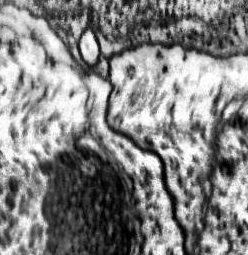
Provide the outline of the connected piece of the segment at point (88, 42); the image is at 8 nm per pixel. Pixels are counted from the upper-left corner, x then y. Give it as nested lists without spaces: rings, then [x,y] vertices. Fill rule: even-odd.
[[[87,28],[79,40],[79,50],[81,50],[81,56],[83,60],[89,64],[89,66],[95,66],[97,64],[97,58],[99,58],[99,44],[97,44],[97,38],[95,38],[95,32],[91,28]]]

